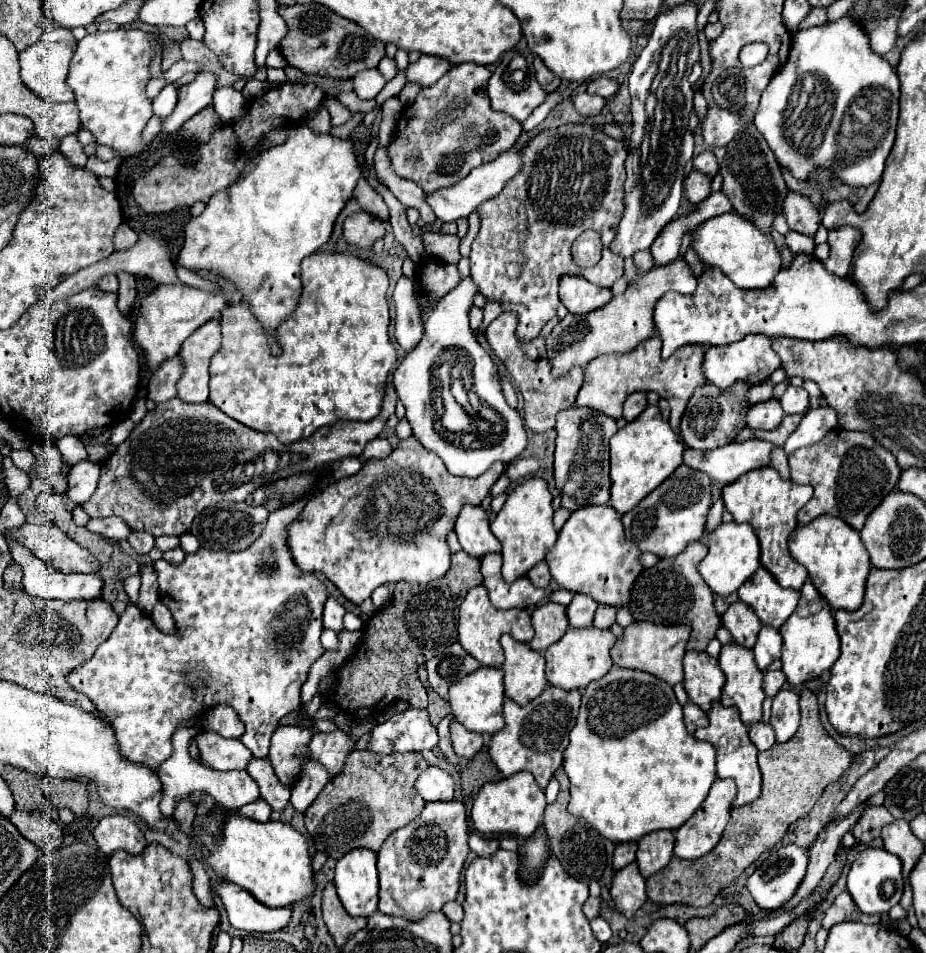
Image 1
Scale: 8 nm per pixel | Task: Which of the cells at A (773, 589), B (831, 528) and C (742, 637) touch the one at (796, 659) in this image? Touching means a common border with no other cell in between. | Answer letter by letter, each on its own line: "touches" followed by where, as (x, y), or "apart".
A: touches (793, 611)
B: touches (821, 595)
C: apart

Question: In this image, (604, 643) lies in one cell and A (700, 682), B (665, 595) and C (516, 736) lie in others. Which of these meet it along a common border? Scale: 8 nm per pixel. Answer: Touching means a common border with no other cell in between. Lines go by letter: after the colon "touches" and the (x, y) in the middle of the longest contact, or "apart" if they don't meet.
A: apart
B: apart
C: touches (564, 689)

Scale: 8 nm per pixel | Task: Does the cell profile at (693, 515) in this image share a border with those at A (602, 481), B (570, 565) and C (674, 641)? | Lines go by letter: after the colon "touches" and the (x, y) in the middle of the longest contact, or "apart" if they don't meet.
A: apart
B: touches (628, 536)
C: apart

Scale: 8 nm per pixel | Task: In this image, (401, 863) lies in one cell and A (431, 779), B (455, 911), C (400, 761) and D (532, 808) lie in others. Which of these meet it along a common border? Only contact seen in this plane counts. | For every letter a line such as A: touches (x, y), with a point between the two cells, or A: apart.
A: touches (439, 800)
B: touches (447, 903)
C: touches (402, 826)
D: touches (468, 820)

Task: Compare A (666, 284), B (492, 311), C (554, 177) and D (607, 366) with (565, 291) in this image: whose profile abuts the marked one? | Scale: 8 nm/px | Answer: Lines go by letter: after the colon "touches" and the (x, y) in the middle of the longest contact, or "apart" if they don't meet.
A: touches (592, 311)
B: apart
C: touches (579, 276)
D: apart

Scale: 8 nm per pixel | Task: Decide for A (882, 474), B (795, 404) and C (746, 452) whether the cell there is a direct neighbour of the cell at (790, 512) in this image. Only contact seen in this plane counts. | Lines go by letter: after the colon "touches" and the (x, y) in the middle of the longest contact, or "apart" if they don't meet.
A: touches (807, 501)
B: apart
C: touches (744, 472)

